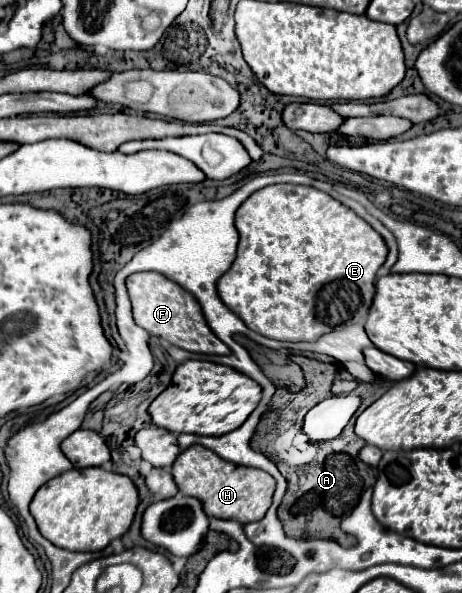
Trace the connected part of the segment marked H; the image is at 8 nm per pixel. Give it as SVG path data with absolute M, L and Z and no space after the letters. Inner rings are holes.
M199 444L183 450L177 456L171 472L179 486L179 492L185 496L199 498L203 502L205 514L209 514L209 518L237 520L241 524L261 520L265 516L265 512L269 510L271 498L275 492L275 480L271 474L261 472L257 468L231 464Z

